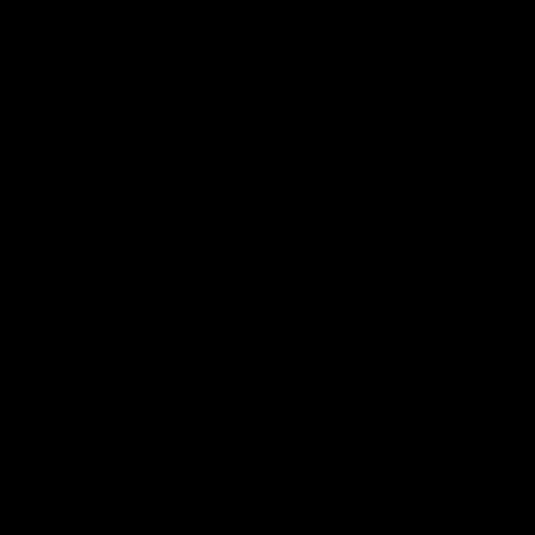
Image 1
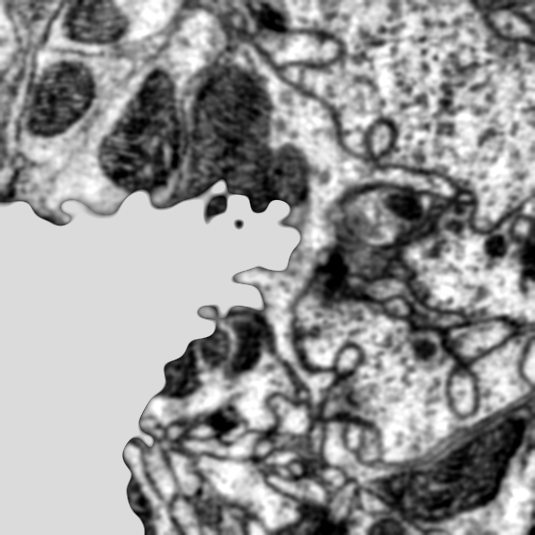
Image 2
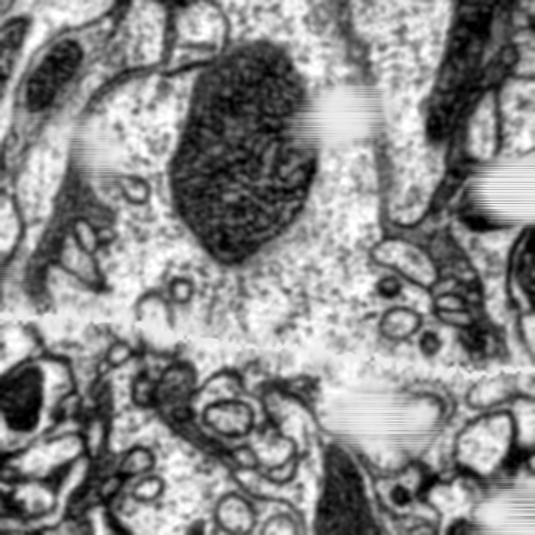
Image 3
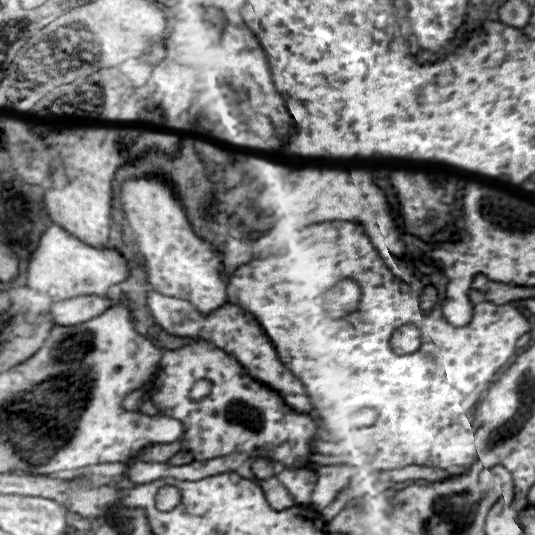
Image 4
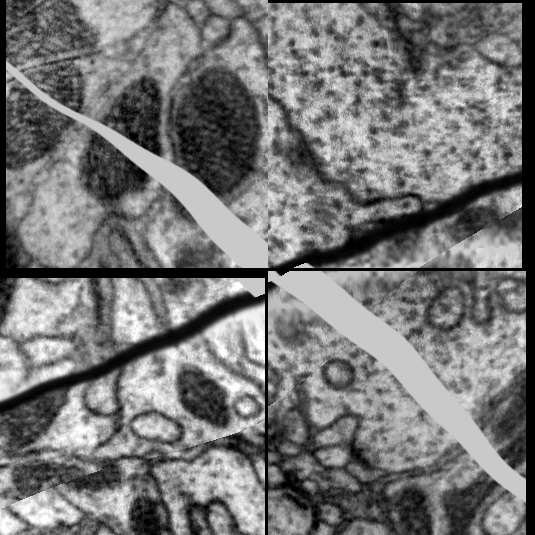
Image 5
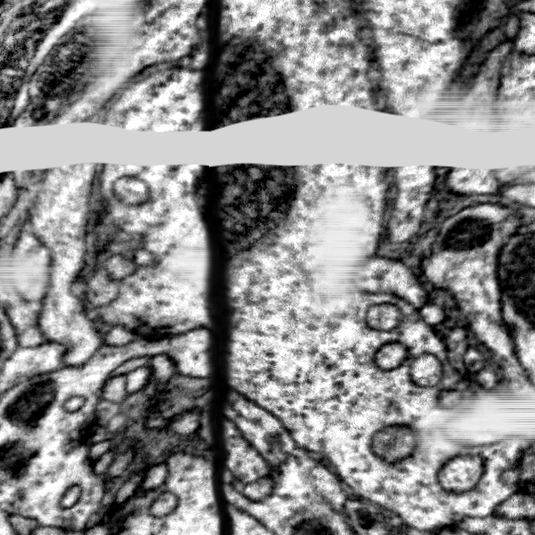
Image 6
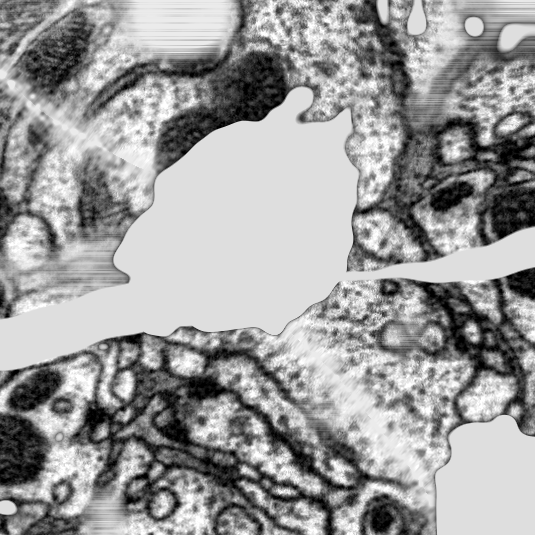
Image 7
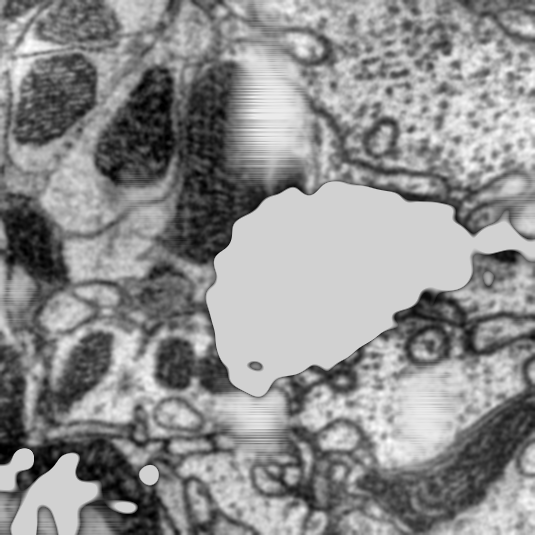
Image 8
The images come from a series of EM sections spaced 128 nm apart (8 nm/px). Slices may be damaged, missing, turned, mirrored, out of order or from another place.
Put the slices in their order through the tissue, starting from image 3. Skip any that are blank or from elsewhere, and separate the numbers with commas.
3, 6, 7, 4, 5, 8, 2

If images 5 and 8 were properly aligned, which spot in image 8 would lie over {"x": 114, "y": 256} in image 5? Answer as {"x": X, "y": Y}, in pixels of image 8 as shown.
{"x": 134, "y": 222}

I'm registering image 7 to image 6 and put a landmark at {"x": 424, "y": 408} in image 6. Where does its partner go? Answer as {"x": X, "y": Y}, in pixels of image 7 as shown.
{"x": 430, "y": 379}

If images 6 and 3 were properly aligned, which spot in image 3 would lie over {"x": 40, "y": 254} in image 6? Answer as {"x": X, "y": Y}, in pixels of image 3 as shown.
{"x": 17, "y": 227}

